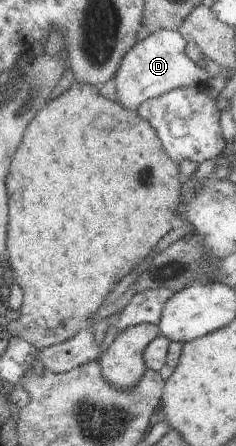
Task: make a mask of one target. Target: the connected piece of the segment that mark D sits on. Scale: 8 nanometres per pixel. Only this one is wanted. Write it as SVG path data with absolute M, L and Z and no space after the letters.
M158 29L136 43L122 57L113 84L122 108L135 110L143 102L163 95L165 92L190 87L204 87L208 71L193 61L186 53L187 42L174 29Z

